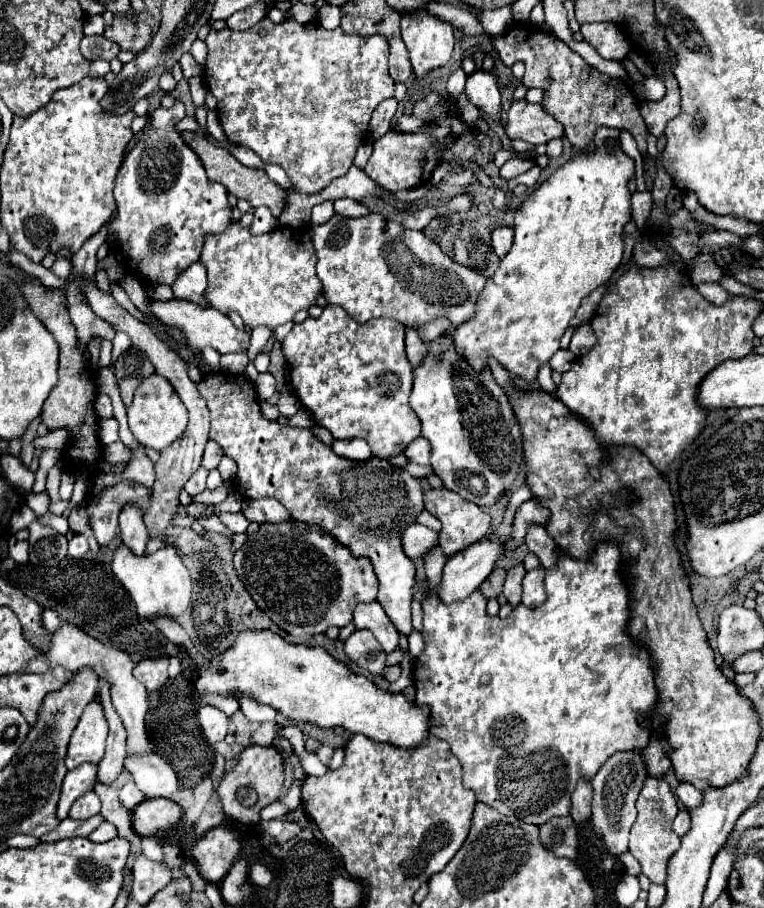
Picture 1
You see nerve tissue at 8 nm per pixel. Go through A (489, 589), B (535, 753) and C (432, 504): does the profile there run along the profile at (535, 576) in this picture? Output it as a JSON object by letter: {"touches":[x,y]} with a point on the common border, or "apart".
{"A":"apart","B":{"touches":[546,595]},"C":"apart"}

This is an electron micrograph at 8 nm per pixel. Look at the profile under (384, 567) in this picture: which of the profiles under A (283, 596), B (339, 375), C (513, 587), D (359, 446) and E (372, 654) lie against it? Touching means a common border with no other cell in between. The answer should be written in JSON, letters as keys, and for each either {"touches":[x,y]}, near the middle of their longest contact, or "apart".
{"A":{"touches":[347,549]},"B":{"touches":[379,457]},"C":"apart","D":{"touches":[347,458]},"E":"apart"}

